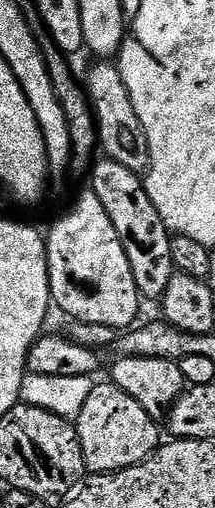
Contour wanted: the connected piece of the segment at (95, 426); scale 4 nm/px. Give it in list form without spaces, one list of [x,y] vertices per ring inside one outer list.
[[[110,381],[95,383],[93,393],[89,393],[89,401],[85,401],[85,409],[81,409],[74,425],[81,441],[84,468],[91,473],[124,471],[127,467],[136,467],[154,455],[161,443],[160,424],[145,413],[145,409],[141,409],[138,401],[129,397],[125,389]]]

